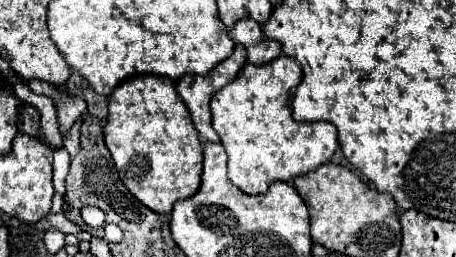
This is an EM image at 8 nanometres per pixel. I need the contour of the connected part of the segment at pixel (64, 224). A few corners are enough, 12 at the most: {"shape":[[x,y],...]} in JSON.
{"shape":[[57,195],[51,213],[45,217],[61,233],[73,233],[79,240],[90,241],[83,227],[71,223],[61,213],[63,199]]}

